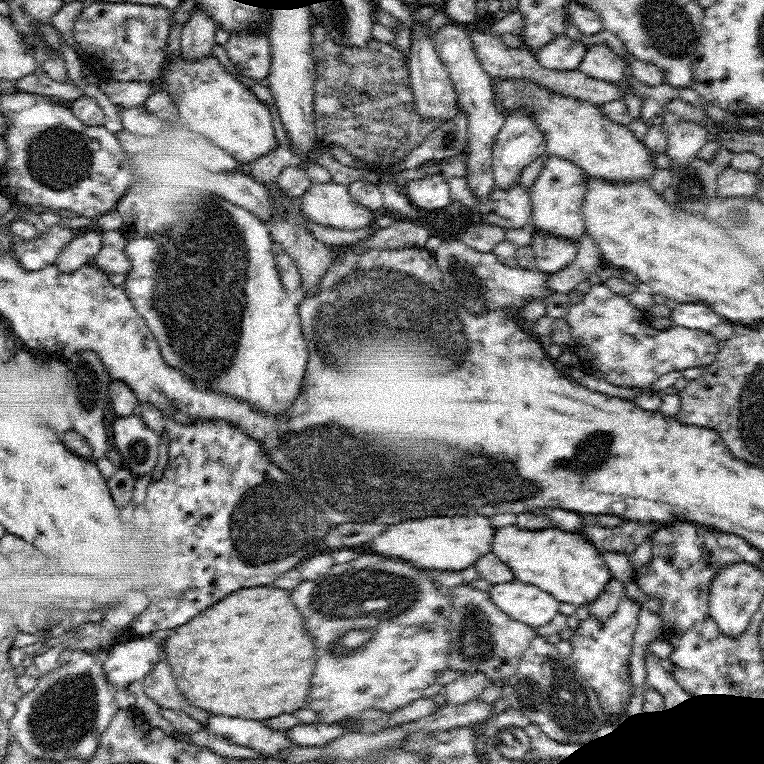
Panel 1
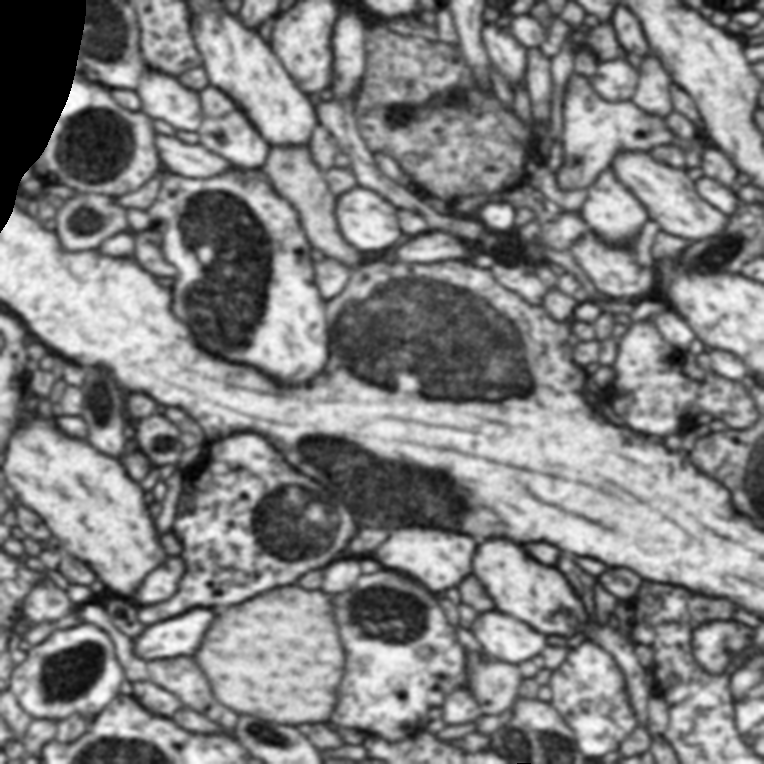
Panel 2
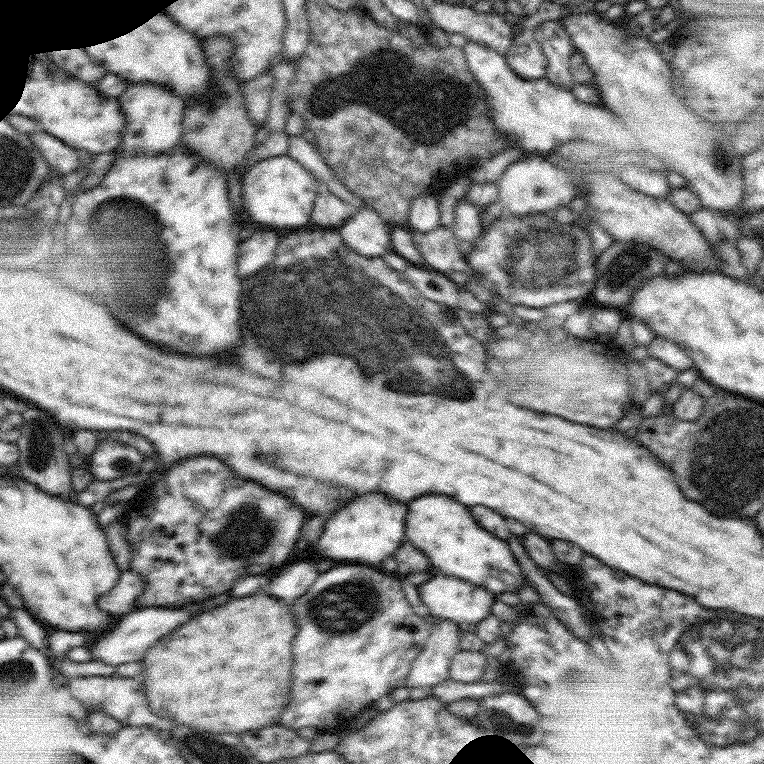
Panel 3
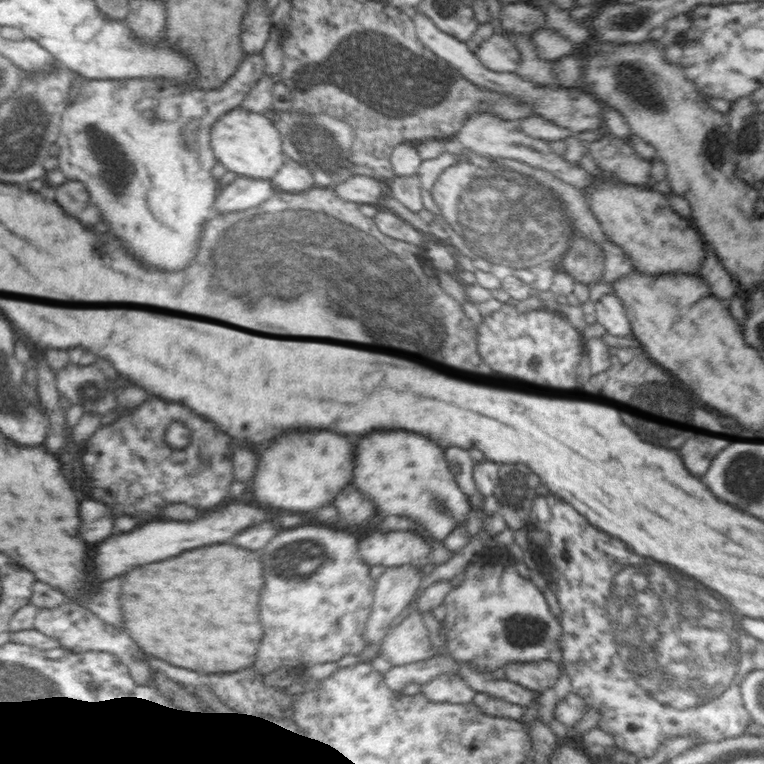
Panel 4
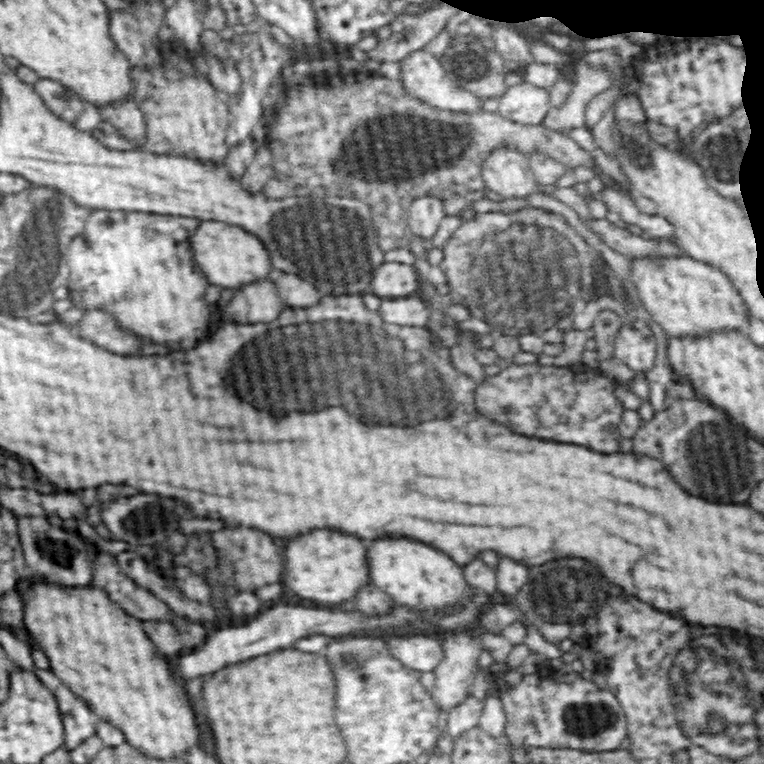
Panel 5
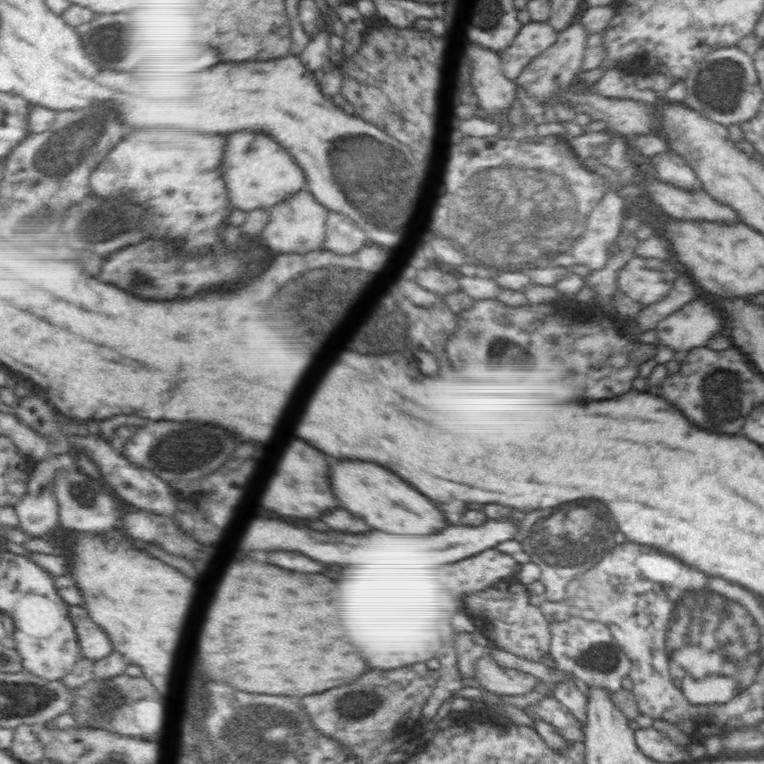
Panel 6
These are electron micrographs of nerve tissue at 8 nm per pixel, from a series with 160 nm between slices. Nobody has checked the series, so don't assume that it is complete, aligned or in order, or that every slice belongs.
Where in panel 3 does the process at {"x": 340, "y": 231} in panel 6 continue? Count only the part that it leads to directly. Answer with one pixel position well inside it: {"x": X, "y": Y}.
{"x": 328, "y": 209}

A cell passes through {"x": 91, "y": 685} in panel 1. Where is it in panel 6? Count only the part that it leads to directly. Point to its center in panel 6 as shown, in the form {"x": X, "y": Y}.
{"x": 46, "y": 638}

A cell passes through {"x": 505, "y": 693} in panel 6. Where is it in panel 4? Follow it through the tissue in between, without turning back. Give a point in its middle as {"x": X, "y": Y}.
{"x": 406, "y": 642}

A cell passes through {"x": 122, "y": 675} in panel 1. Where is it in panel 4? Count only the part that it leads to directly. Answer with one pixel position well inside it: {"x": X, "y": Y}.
{"x": 156, "y": 541}

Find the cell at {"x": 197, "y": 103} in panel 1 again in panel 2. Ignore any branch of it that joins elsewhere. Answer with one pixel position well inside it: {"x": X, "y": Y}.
{"x": 237, "y": 60}

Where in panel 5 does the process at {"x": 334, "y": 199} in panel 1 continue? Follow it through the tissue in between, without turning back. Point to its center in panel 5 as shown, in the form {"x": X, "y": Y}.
{"x": 229, "y": 256}

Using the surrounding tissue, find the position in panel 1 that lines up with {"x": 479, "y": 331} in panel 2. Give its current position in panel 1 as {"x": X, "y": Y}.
{"x": 427, "y": 301}

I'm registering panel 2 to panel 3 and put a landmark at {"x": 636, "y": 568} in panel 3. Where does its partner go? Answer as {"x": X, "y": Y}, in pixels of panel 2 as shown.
{"x": 689, "y": 577}

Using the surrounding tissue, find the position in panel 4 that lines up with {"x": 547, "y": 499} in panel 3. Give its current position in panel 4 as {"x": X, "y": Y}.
{"x": 515, "y": 444}

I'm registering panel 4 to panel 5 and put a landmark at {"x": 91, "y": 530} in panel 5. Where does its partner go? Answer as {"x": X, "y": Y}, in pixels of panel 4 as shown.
{"x": 54, "y": 390}

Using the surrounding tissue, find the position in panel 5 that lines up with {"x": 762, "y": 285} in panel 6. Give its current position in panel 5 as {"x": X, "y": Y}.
{"x": 738, "y": 332}

